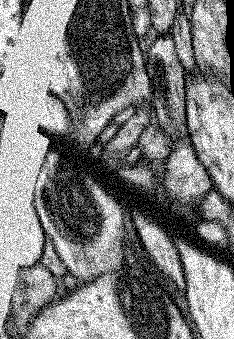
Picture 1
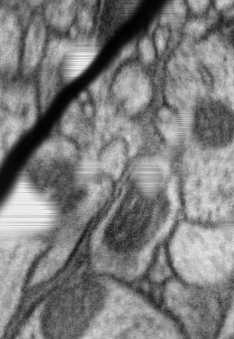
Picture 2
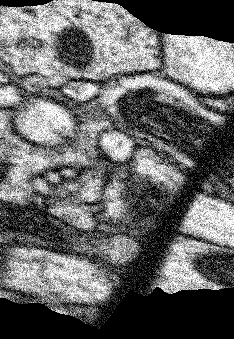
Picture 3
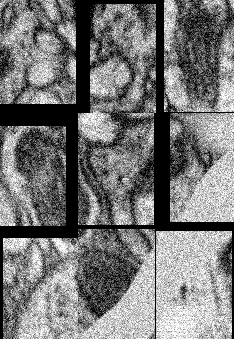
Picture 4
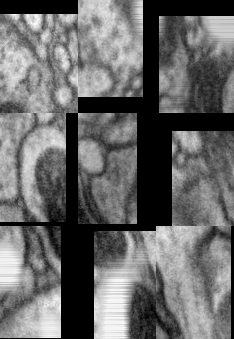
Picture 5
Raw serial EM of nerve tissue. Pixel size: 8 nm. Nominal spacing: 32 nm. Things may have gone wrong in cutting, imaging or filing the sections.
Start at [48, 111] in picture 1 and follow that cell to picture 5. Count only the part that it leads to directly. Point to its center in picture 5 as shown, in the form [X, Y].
[89, 88]

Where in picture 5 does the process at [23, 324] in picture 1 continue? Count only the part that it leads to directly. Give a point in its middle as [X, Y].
[26, 275]

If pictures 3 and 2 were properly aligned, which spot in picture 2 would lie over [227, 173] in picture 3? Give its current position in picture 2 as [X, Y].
[48, 304]

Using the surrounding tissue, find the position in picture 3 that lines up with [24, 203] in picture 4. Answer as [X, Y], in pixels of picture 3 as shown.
[191, 100]

